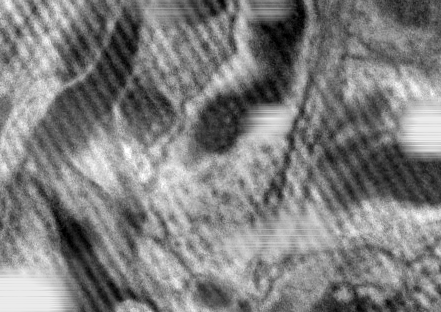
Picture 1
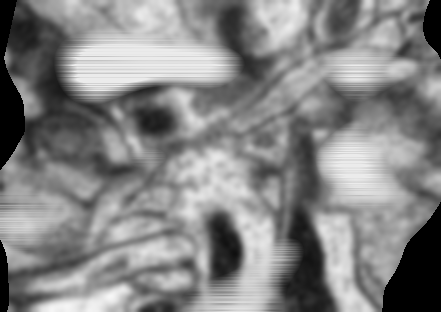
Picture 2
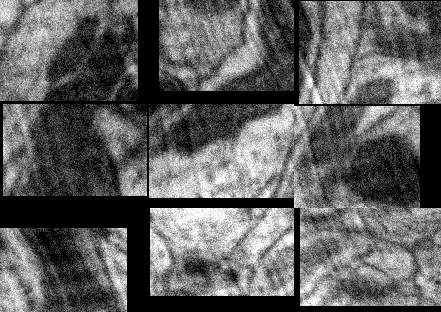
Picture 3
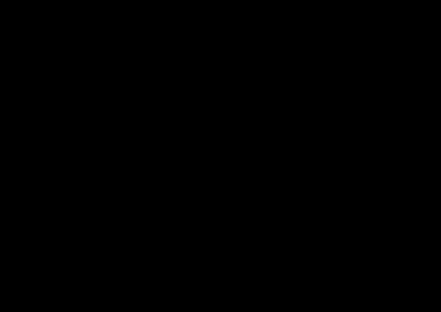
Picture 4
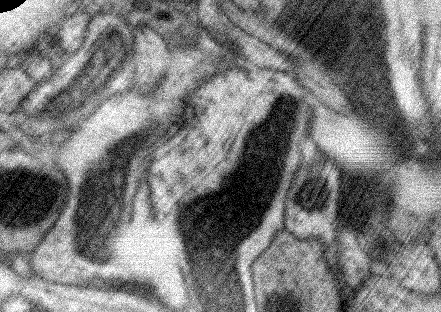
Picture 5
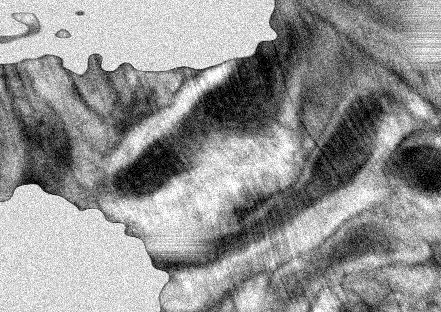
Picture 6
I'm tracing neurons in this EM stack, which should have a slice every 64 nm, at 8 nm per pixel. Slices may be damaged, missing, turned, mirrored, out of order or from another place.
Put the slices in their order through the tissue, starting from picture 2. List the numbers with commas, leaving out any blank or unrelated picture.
2, 6, 5, 3, 1

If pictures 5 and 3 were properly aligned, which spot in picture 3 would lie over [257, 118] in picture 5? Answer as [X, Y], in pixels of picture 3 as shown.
[173, 161]

